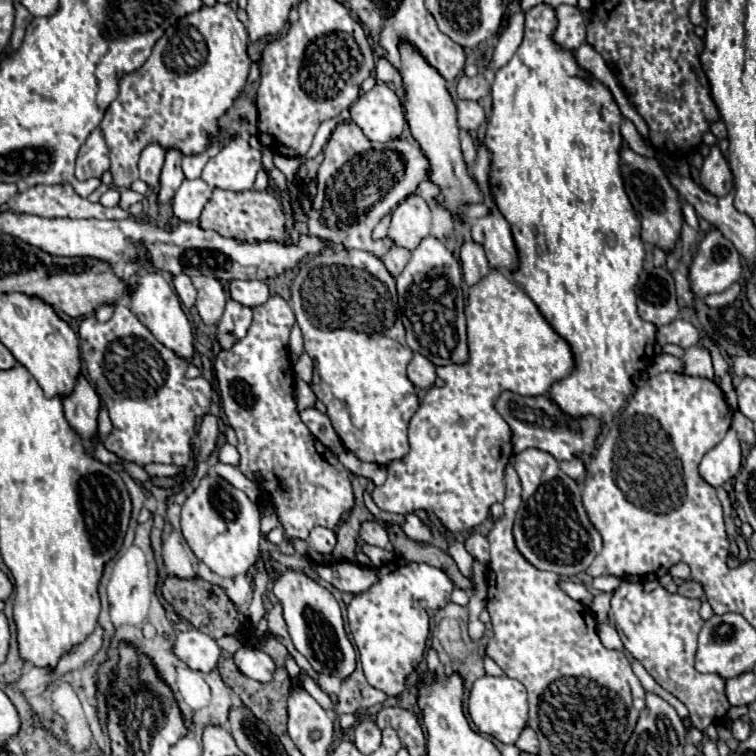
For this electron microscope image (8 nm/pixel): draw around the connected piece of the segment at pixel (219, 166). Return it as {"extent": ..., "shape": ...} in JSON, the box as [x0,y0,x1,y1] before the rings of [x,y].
{"extent":[202,138,262,190],"shape":[[[236,138],[214,158],[208,160],[208,164],[202,170],[202,180],[212,190],[252,190],[256,174],[262,168],[261,157],[261,151],[254,150],[244,138]]]}

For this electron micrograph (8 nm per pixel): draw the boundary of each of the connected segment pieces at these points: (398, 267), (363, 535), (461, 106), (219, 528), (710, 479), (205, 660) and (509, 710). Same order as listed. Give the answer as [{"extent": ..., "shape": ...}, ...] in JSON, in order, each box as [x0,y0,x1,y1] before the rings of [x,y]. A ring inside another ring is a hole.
[{"extent":[382,246,410,278],"shape":[[[392,246],[388,254],[382,256],[382,264],[386,266],[386,270],[396,278],[400,276],[400,272],[404,270],[404,266],[408,264],[410,260],[410,252],[404,250],[404,248],[398,248],[398,246]]]},{"extent":[360,520,388,548],"shape":[[[370,520],[370,522],[364,522],[362,528],[360,528],[360,540],[372,544],[372,546],[380,546],[380,548],[386,548],[388,546],[388,532],[386,532],[386,526],[376,522],[376,520]]]},{"extent":[456,100,486,132],"shape":[[[456,100],[456,114],[458,114],[458,126],[474,132],[486,122],[486,112],[478,102],[472,100]]]},{"extent":[182,474,260,578],"shape":[[[208,474],[182,506],[182,534],[198,560],[218,576],[234,578],[236,574],[246,574],[258,558],[260,508],[228,480]]]},{"extent":[700,430,742,488],"shape":[[[728,430],[724,440],[714,446],[700,462],[700,476],[714,488],[722,486],[730,478],[734,478],[742,464],[740,442],[734,430]]]},{"extent":[172,628,220,672],"shape":[[[196,628],[178,632],[172,652],[184,664],[188,664],[192,670],[200,670],[200,672],[214,670],[218,664],[218,658],[220,658],[218,644],[210,636],[206,636],[204,632],[196,630]]]},{"extent":[468,674,528,744],"shape":[[[486,674],[472,684],[468,698],[468,714],[482,734],[488,734],[504,744],[514,744],[528,720],[526,688],[518,680],[512,680],[508,676],[494,678]]]}]

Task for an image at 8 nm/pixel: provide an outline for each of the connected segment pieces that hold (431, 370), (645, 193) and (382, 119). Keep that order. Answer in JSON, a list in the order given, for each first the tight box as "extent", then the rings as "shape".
[{"extent":[408,352,436,388],"shape":[[[416,352],[408,364],[408,378],[418,388],[432,388],[436,382],[436,368],[430,360]]]},{"extent":[620,148,684,250],"shape":[[[622,148],[620,150],[620,172],[622,172],[622,180],[624,180],[624,188],[626,194],[640,218],[640,236],[644,242],[656,244],[664,250],[672,250],[674,242],[680,236],[684,218],[680,212],[680,202],[678,202],[678,192],[672,188],[672,184],[668,182],[666,174],[664,174],[664,164],[656,158],[646,158],[640,156],[636,152],[632,152],[630,148]]]},{"extent":[350,82,406,142],"shape":[[[378,82],[350,106],[352,120],[362,128],[368,140],[390,142],[404,130],[406,118],[400,100],[392,88]]]}]

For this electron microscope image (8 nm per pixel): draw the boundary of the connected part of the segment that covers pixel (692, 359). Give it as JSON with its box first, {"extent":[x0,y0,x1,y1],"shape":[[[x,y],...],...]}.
{"extent":[682,346,714,378],"shape":[[[692,346],[684,352],[682,356],[682,370],[688,376],[704,376],[704,378],[714,378],[712,370],[712,360],[710,354],[698,346]]]}

